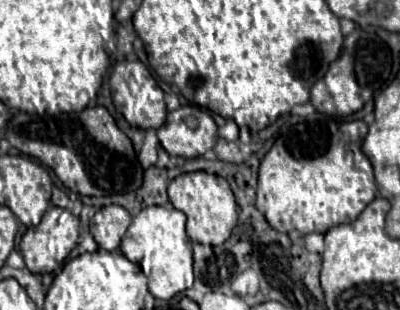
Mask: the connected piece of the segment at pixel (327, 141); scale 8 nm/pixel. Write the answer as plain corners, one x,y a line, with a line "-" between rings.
311,114
303,122
291,126
287,134
281,134
273,148
261,162
259,168
259,188
257,188
257,208
265,214
267,222
279,232
297,230
301,234
321,232
325,234
335,224
345,224
355,220
363,208
375,198
377,184
373,176
373,166
361,152
361,142
367,134
367,124
363,120
337,120
325,114

